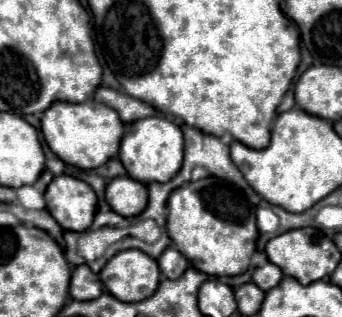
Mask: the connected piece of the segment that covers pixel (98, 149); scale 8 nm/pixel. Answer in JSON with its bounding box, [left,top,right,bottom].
[42,100,124,170]

